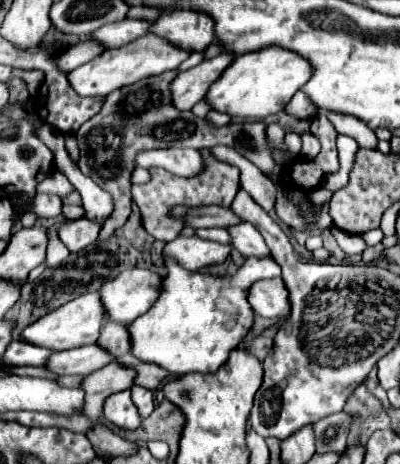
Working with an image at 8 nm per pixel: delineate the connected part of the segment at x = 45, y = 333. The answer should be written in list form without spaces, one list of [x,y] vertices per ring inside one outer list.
[[[83,294],[67,304],[63,304],[61,308],[49,312],[47,316],[39,318],[35,324],[27,326],[21,332],[21,338],[29,344],[37,344],[41,348],[49,348],[53,352],[57,350],[71,350],[77,346],[85,346],[85,344],[95,344],[97,336],[99,336],[99,328],[103,326],[103,308],[99,304],[99,294]]]

